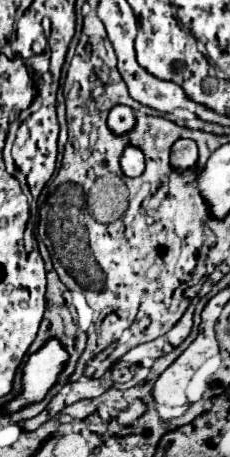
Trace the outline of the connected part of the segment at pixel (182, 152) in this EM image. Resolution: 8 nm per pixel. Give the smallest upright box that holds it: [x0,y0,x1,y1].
[170,138,198,172]

